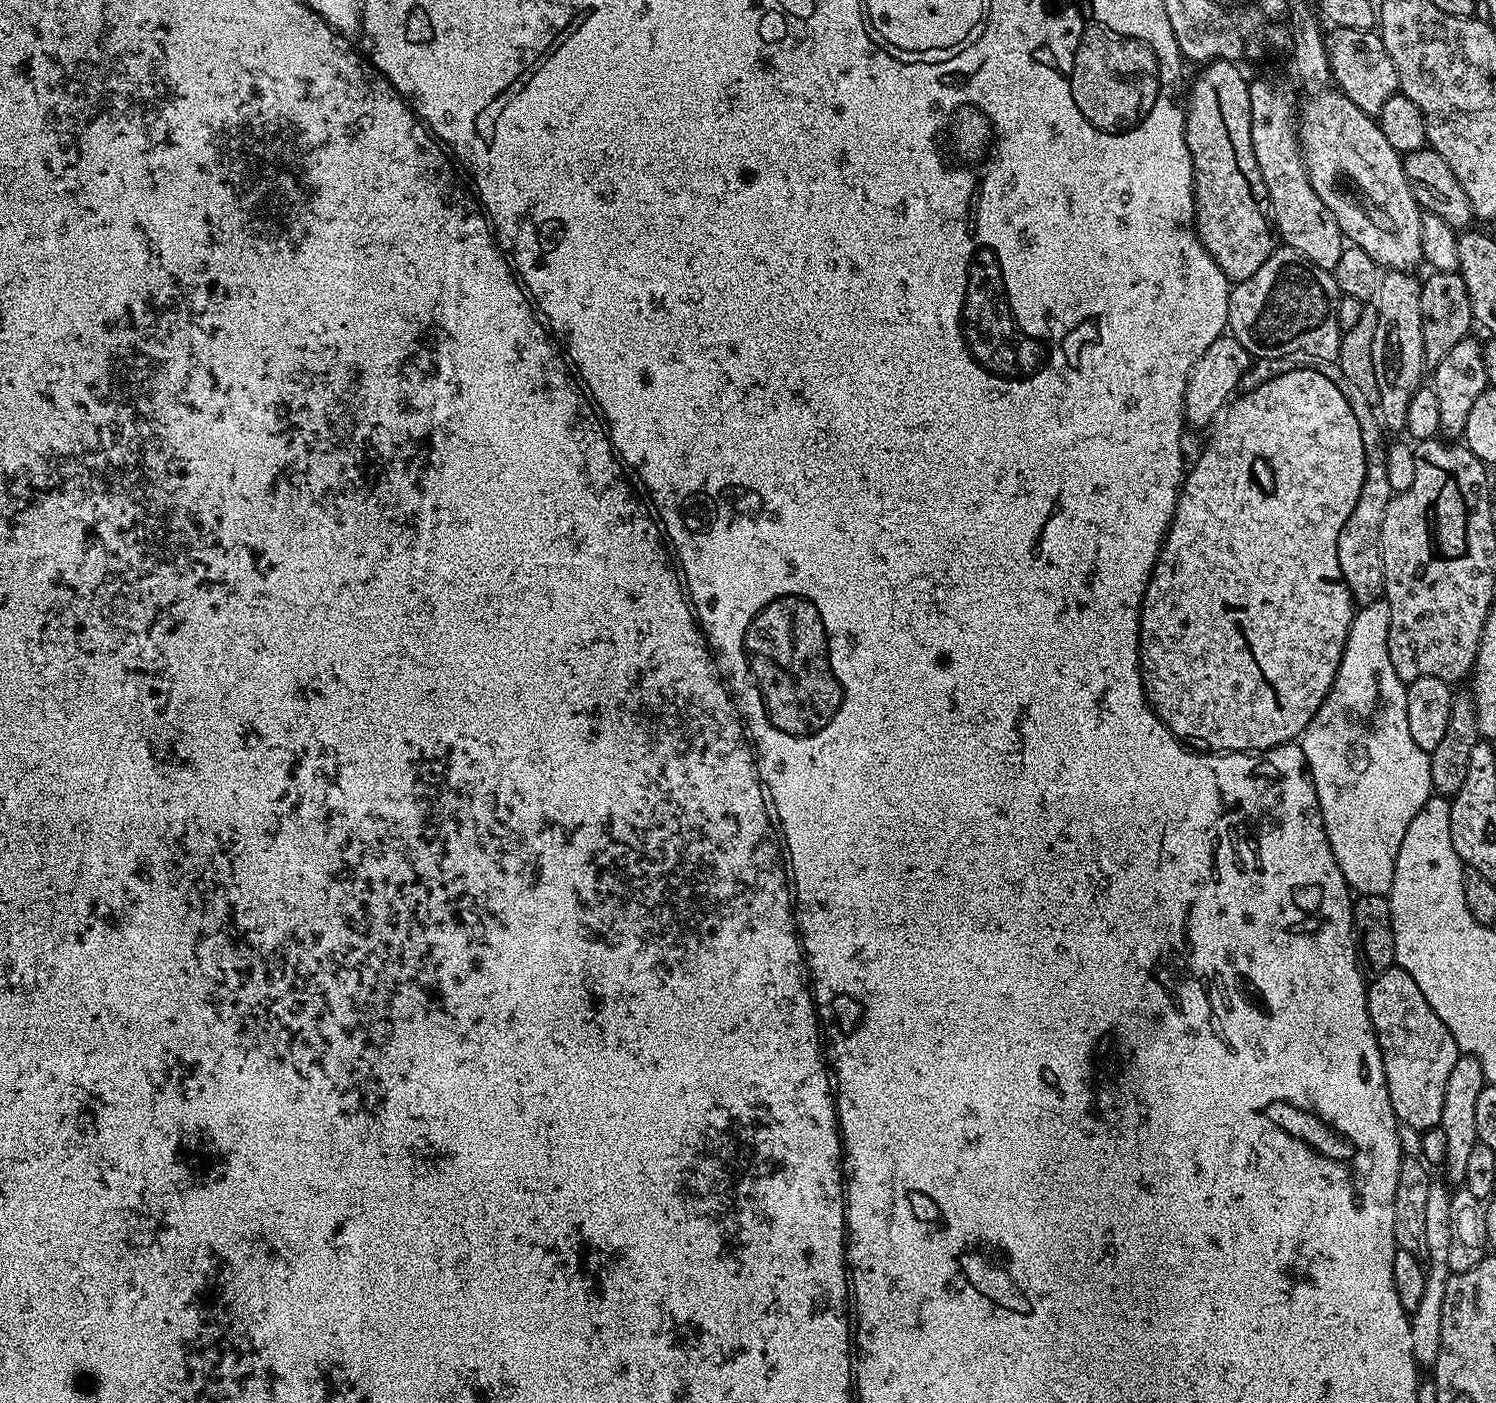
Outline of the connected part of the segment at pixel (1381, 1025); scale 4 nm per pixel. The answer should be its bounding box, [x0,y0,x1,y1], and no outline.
[1368,966,1462,1133]

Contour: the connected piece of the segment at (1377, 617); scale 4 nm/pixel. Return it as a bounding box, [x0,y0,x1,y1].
[1298,600,1433,896]

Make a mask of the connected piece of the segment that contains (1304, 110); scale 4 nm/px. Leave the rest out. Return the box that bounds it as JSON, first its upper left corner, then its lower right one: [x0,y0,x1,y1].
[1298,90,1422,270]

